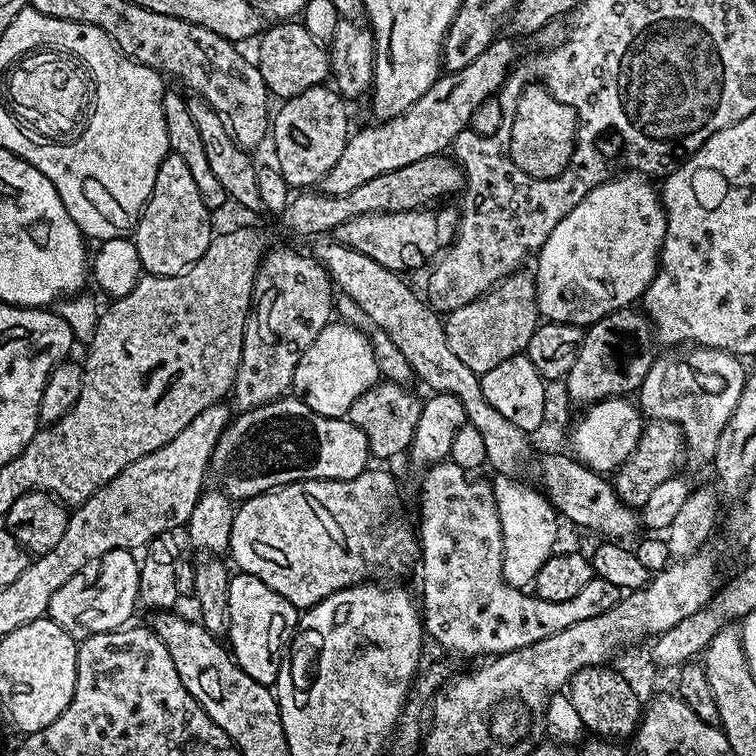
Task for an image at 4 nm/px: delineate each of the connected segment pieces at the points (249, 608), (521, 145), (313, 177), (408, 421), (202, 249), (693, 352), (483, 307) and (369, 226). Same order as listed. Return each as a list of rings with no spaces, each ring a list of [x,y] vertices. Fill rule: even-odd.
[[[236,574],[229,579],[228,634],[232,657],[236,664],[254,678],[254,682],[272,686],[276,683],[276,670],[282,663],[282,653],[287,649],[296,631],[298,609],[282,594],[270,590],[266,582],[253,576]]]
[[[529,83],[525,85],[518,100],[510,129],[510,158],[519,170],[533,178],[558,177],[570,162],[575,148],[577,128],[577,114],[574,108],[557,100],[541,83]]]
[[[322,83],[302,90],[302,94],[291,96],[279,106],[280,113],[277,116],[275,113],[270,120],[270,143],[276,147],[275,167],[286,178],[289,189],[311,189],[338,162],[342,146],[346,146],[350,135],[349,105],[335,87]]]
[[[382,380],[364,391],[351,404],[346,418],[367,434],[369,455],[373,459],[394,458],[411,447],[414,430],[421,417],[422,402],[410,391],[403,385]]]
[[[175,154],[168,155],[162,166],[158,166],[154,190],[140,211],[134,229],[141,269],[149,276],[173,276],[187,272],[191,264],[206,254],[206,246],[210,246],[214,235],[212,218],[213,213],[202,202],[186,162]]]
[[[684,346],[665,352],[665,356],[653,359],[650,374],[646,374],[638,393],[638,407],[645,417],[677,424],[684,435],[685,449],[700,460],[711,461],[744,389],[745,361],[723,348]]]
[[[526,271],[513,273],[488,292],[443,317],[450,350],[477,374],[494,370],[494,366],[506,362],[506,358],[521,355],[527,349],[537,324],[541,323],[536,301],[536,277],[531,271]]]
[[[429,209],[414,211],[371,212],[370,215],[355,216],[338,229],[335,229],[335,239],[349,248],[356,248],[362,254],[374,258],[391,272],[408,274],[412,268],[412,248],[428,248],[434,242],[438,230],[435,216]]]

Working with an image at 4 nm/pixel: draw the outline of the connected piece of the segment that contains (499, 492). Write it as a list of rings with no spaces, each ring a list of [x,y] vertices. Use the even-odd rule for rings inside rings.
[[[499,474],[491,481],[498,506],[499,524],[502,526],[503,578],[508,585],[524,590],[535,581],[542,562],[548,560],[555,549],[560,516],[543,493],[528,490],[518,483],[513,477]]]

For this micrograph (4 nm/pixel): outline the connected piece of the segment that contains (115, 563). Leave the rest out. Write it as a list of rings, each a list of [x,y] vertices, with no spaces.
[[[119,548],[82,566],[74,578],[69,578],[64,585],[58,586],[58,590],[54,590],[54,596],[48,603],[47,619],[62,626],[62,630],[69,632],[77,642],[87,636],[125,627],[140,599],[140,565],[137,557],[132,556],[135,555],[129,549]]]

